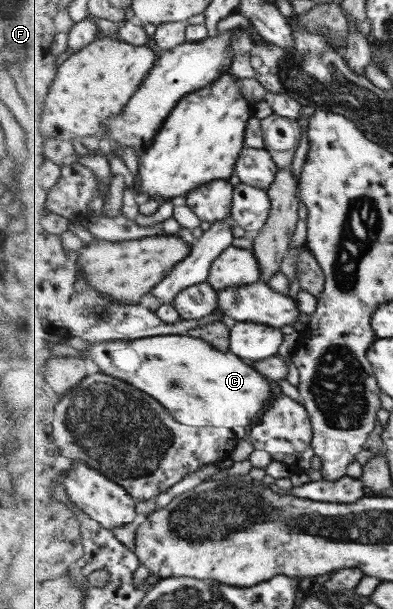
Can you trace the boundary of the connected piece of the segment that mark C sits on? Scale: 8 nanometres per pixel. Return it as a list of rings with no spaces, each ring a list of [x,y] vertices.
[[[161,335],[143,337],[135,340],[112,340],[106,343],[90,343],[83,355],[97,365],[98,372],[128,382],[136,389],[156,398],[176,421],[195,428],[252,427],[259,423],[264,412],[271,407],[274,400],[272,383],[260,371],[241,357],[230,351],[216,349],[204,338],[186,335]]]

